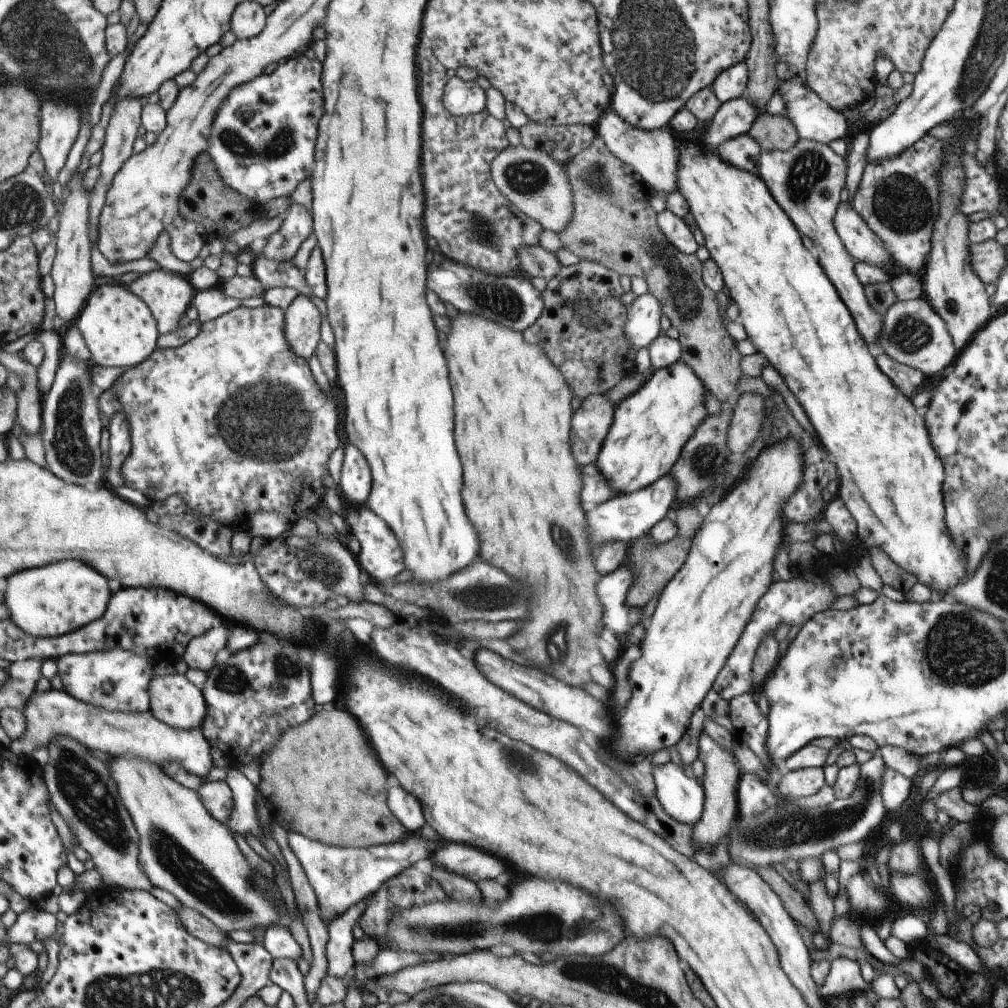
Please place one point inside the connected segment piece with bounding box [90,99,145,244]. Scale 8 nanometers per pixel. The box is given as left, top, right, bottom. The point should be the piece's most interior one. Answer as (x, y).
(120, 134)

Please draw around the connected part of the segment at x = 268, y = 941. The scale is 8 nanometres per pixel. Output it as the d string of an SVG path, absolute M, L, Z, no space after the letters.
M273 923L265 930L262 943L274 958L303 958L303 950L285 924Z

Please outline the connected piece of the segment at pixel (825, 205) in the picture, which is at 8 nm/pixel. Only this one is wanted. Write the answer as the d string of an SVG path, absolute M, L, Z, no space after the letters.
M799 139L787 150L761 151L757 159L757 175L765 183L775 202L785 211L801 237L807 237L816 248L816 258L825 270L829 282L835 286L841 302L849 310L861 338L877 347L876 340L882 317L871 310L864 297L864 286L852 269L852 258L847 254L833 228L832 218L839 201L839 192L846 179L846 160L815 141Z

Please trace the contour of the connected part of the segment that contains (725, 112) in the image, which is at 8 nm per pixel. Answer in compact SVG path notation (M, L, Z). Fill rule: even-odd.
M744 95L720 103L706 134L700 141L702 149L708 153L715 153L720 142L747 133L757 115L758 110Z

